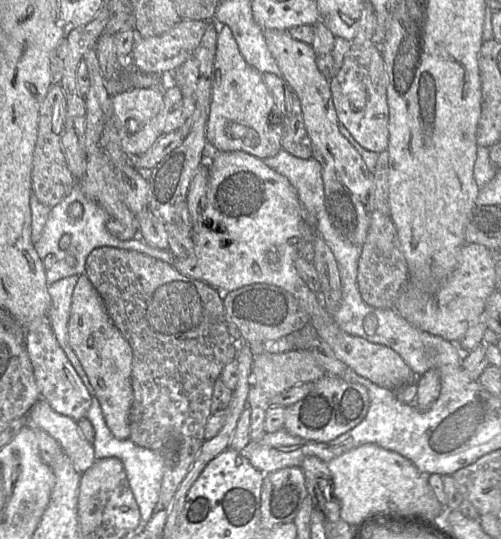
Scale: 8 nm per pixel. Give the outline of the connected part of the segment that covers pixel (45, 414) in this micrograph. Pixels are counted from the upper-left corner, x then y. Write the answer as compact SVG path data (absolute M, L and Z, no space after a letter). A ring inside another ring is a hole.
M39 398L36 401L26 421L56 439L79 474L95 463L93 444L83 437L77 421L53 410L46 400Z

